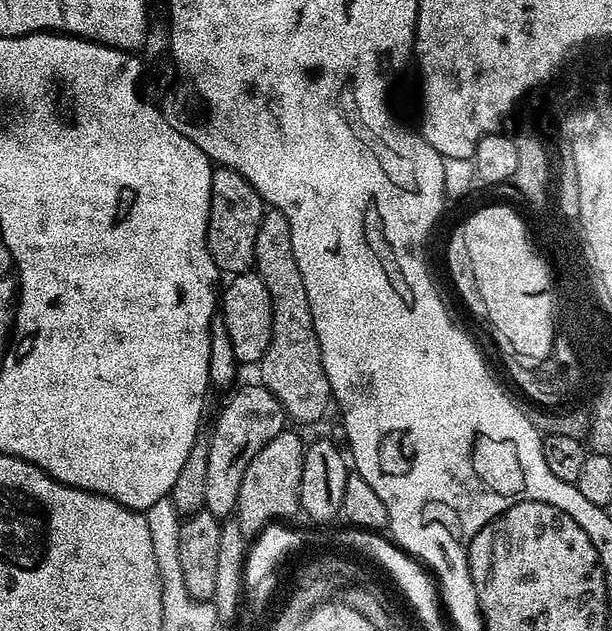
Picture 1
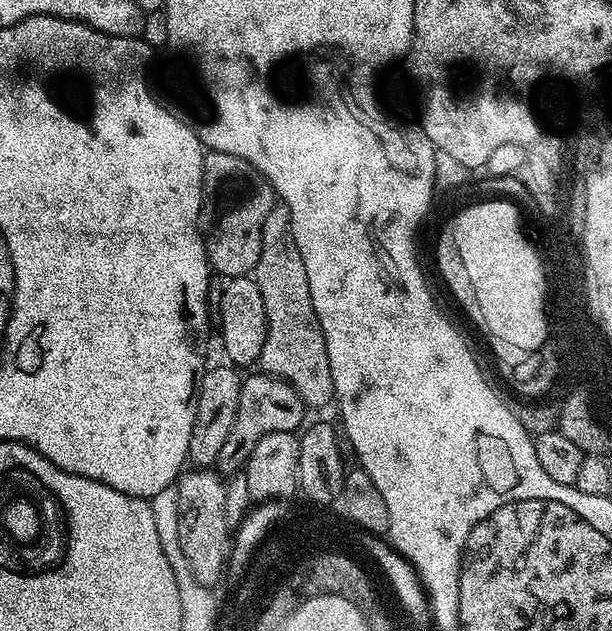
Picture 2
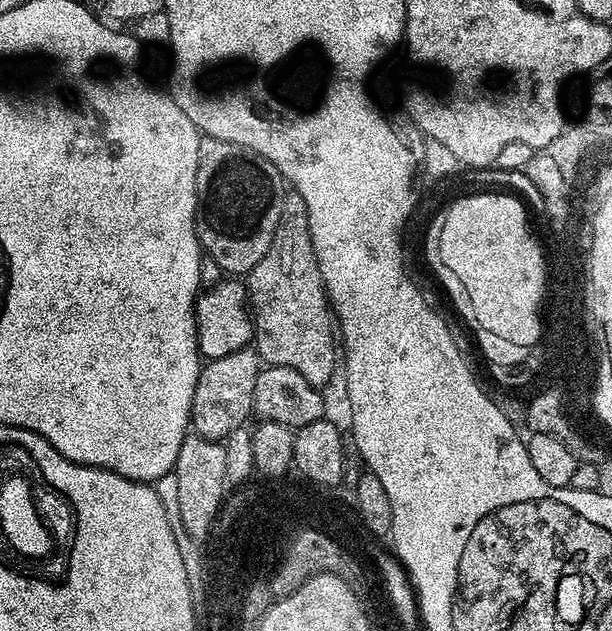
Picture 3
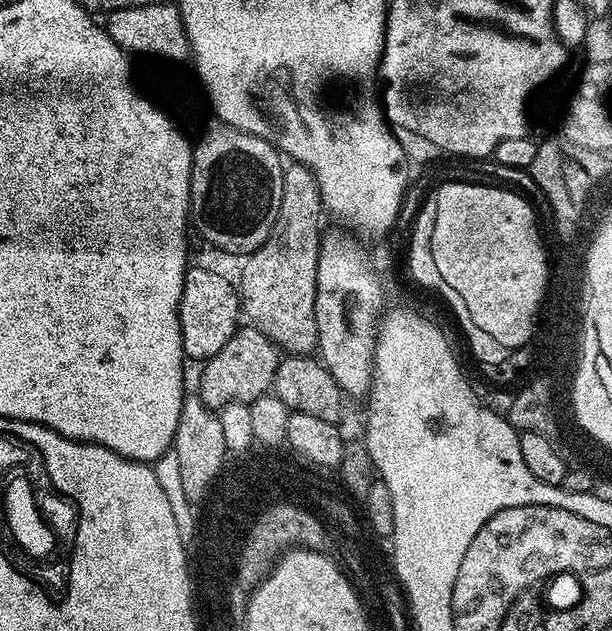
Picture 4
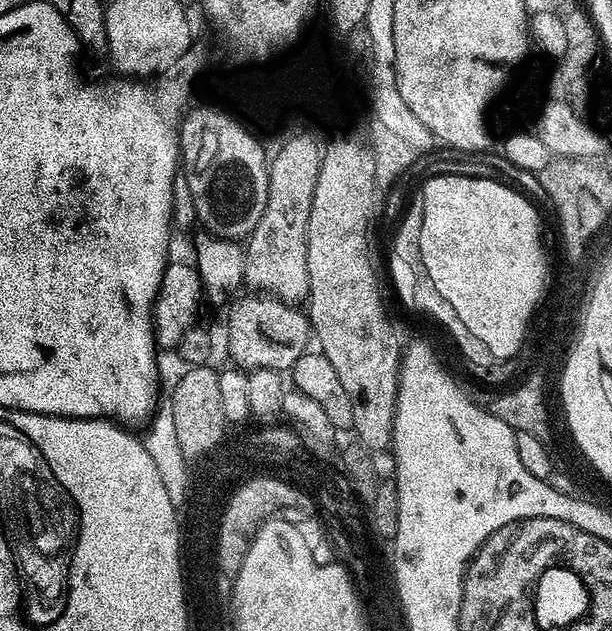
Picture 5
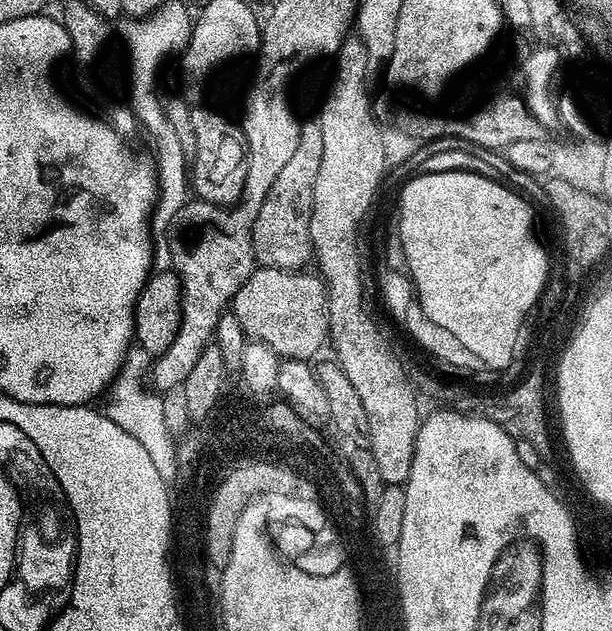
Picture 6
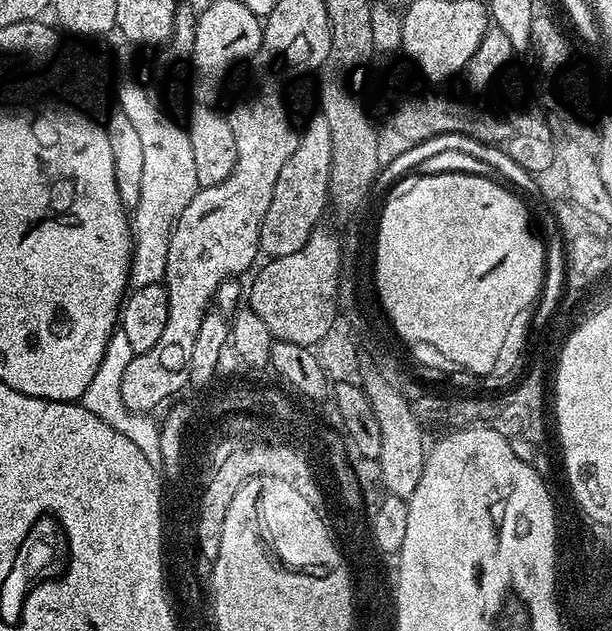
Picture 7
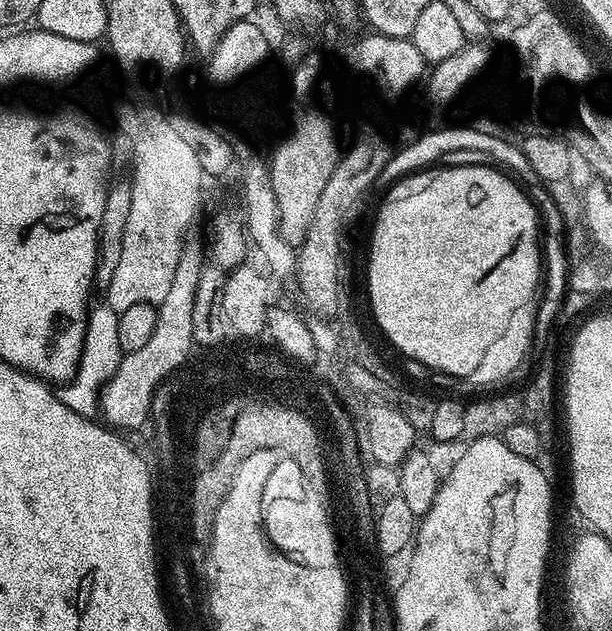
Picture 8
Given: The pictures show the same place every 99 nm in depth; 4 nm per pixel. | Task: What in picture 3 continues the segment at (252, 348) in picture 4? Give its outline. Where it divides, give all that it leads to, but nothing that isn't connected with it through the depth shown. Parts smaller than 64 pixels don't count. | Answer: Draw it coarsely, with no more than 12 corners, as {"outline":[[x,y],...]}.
{"outline":[[251,347],[208,360],[190,428],[224,442],[253,415]]}

